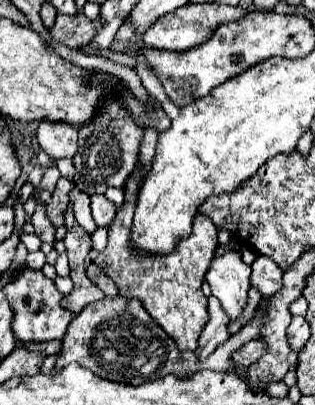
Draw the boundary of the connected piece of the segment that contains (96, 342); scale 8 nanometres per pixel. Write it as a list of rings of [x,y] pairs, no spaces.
[[[123,295],[103,297],[101,301],[85,307],[69,323],[69,329],[63,337],[61,353],[57,355],[57,367],[65,367],[77,361],[81,367],[93,371],[103,379],[117,381],[117,383],[133,383],[133,385],[143,385],[145,381],[153,381],[169,373],[187,377],[204,369],[233,371],[239,377],[243,377],[245,367],[233,365],[231,353],[233,349],[239,349],[241,345],[245,345],[247,341],[259,335],[265,321],[265,311],[267,311],[267,299],[261,299],[253,319],[245,327],[241,327],[239,333],[231,335],[221,347],[217,347],[217,351],[213,351],[207,359],[201,361],[197,359],[194,351],[179,351],[177,343],[163,331],[161,325],[155,323],[155,319],[143,309],[139,299],[135,297],[127,299]]]

